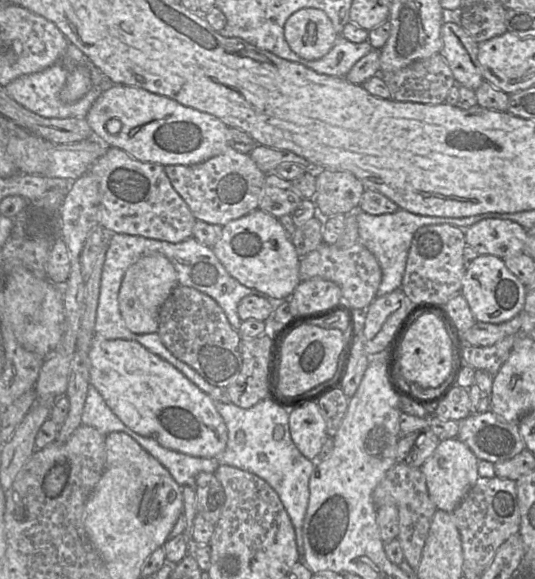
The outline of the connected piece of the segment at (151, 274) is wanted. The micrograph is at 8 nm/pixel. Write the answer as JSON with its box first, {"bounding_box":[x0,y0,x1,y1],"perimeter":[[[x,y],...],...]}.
{"bounding_box":[118,253,178,334],"perimeter":[[[152,253],[132,264],[122,279],[118,295],[120,314],[126,327],[135,334],[157,332],[160,309],[178,285],[176,270],[163,254]]]}

